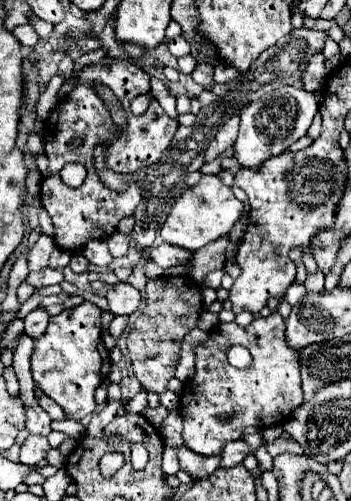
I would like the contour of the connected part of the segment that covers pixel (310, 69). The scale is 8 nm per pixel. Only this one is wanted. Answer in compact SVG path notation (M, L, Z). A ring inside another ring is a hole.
M316 53L316 55L312 57L312 61L308 63L306 73L304 73L304 77L302 77L302 89L304 89L304 91L314 93L314 91L320 91L320 89L324 87L326 77L328 77L328 71L326 71L324 61L326 61L326 59L324 59L322 53Z

